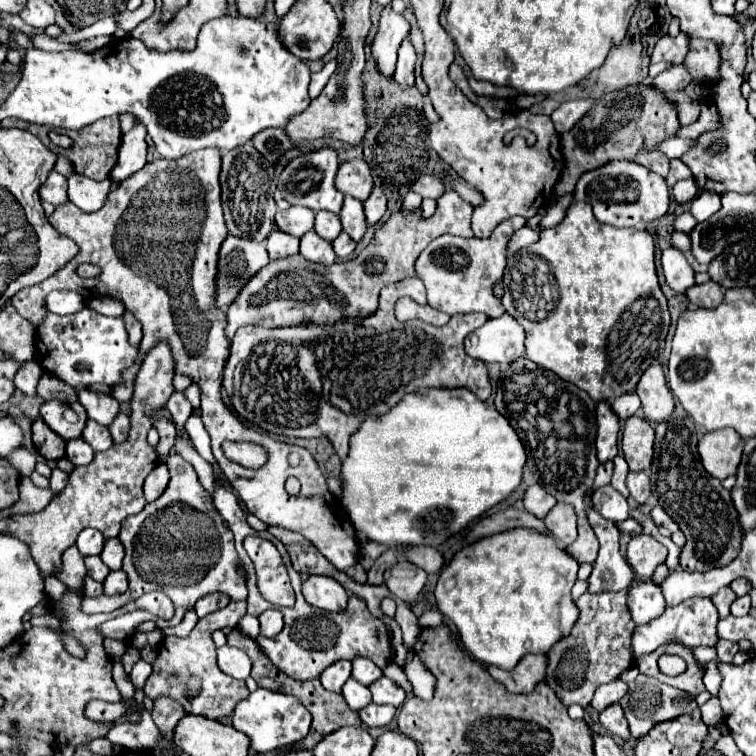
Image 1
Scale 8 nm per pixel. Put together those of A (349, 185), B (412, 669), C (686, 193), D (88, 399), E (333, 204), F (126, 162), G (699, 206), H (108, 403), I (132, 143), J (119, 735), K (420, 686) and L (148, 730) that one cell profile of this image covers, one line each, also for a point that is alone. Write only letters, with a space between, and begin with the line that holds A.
A
B K
C
D H
E
F I
G
J L

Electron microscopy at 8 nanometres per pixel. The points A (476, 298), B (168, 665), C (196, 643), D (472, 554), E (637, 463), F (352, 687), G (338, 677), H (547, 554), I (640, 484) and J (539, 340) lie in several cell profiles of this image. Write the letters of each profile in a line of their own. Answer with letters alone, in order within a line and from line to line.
A
B C
D H
E
F
G
I
J

